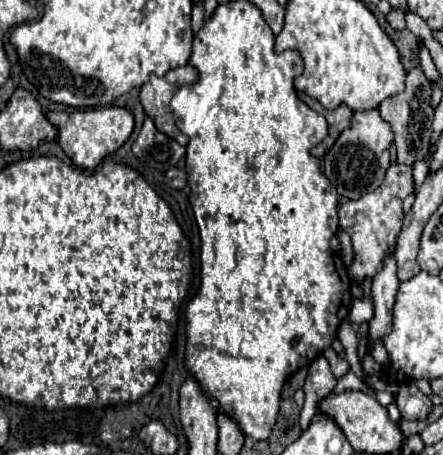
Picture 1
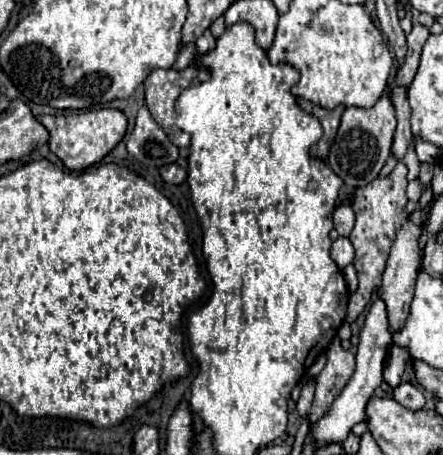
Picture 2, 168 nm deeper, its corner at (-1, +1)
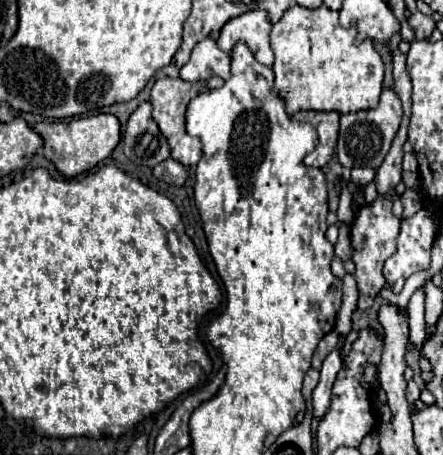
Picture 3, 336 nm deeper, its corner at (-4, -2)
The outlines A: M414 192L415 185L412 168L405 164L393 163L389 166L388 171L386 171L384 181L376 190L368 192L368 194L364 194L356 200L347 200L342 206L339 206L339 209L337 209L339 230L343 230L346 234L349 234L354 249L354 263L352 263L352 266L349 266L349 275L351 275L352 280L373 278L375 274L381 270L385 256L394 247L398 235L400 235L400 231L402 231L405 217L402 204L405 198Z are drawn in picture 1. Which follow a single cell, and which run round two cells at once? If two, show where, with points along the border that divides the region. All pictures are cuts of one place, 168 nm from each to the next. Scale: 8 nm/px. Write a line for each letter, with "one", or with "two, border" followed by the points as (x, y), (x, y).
A: one

